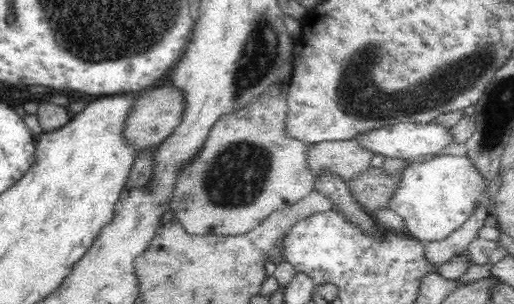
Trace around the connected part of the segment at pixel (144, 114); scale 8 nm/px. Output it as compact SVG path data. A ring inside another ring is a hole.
M161 86L150 91L141 91L134 101L134 107L127 112L122 138L126 138L126 142L138 152L155 148L174 131L174 127L178 127L179 120L182 119L182 109L182 92L176 87Z

